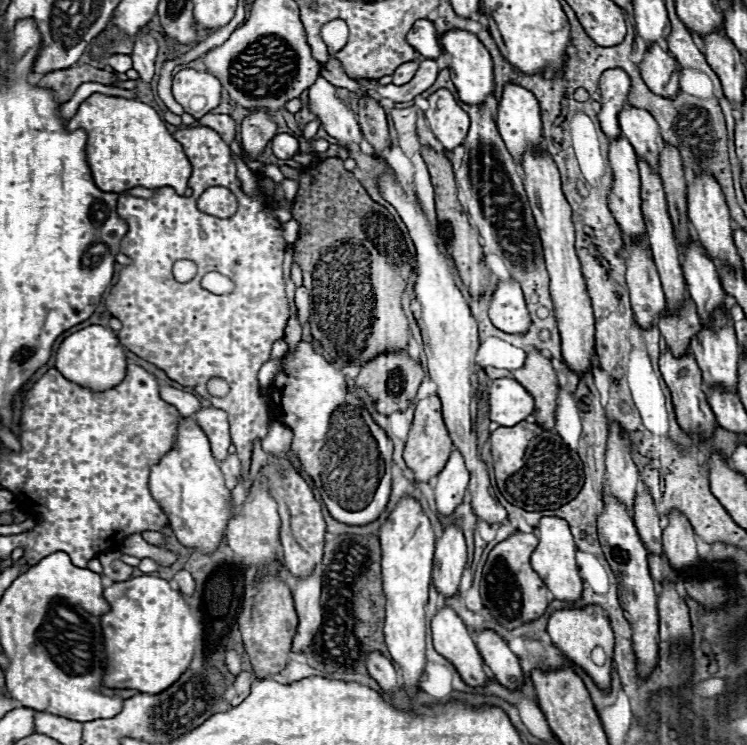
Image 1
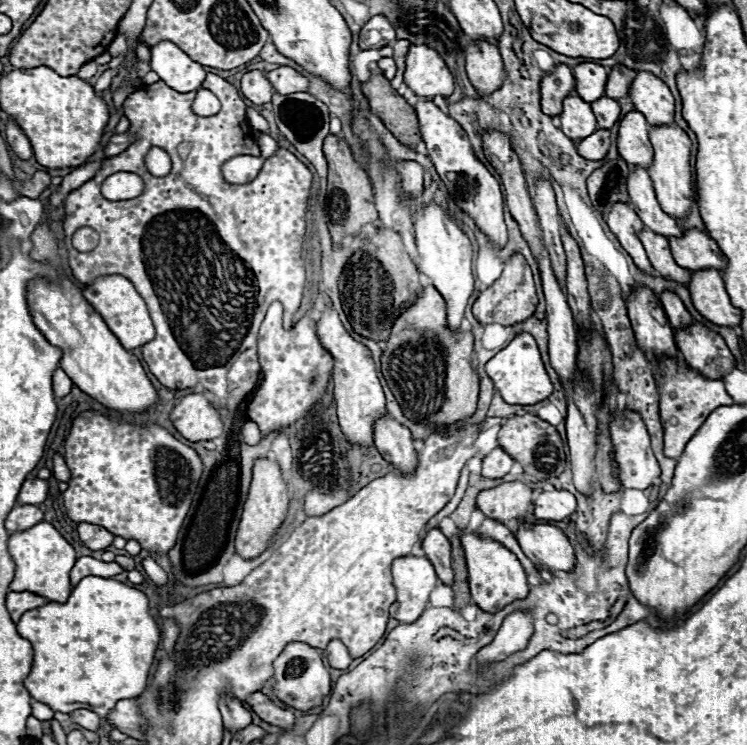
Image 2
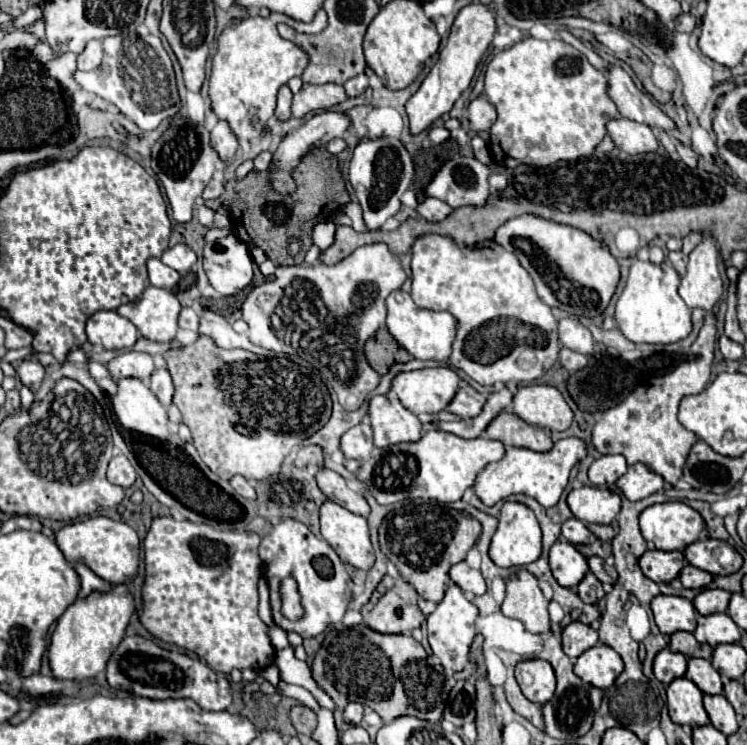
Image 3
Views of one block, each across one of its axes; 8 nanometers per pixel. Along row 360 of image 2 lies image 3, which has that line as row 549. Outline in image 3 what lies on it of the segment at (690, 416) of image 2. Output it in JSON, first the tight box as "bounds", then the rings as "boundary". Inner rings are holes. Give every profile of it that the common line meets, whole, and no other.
{"bounds":[640,502,706,552],"boundary":[[[664,502],[664,504],[654,504],[640,514],[640,530],[642,530],[642,536],[646,538],[646,542],[652,542],[658,550],[670,552],[670,550],[684,550],[686,546],[696,542],[700,538],[700,534],[706,530],[706,524],[704,524],[704,518],[700,516],[700,512],[696,512],[688,504]]]}

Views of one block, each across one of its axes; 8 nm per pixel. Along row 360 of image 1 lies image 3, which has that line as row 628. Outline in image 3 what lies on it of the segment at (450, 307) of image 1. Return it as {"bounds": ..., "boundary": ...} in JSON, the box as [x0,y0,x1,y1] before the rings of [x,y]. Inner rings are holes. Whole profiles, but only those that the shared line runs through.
{"bounds":[428,584,478,675],"boundary":[[[452,584],[446,590],[444,600],[428,616],[428,640],[430,640],[434,654],[440,658],[445,675],[460,672],[466,666],[470,644],[476,636],[476,630],[474,630],[476,618],[478,618],[478,608],[464,596],[464,592],[456,584]]]}

